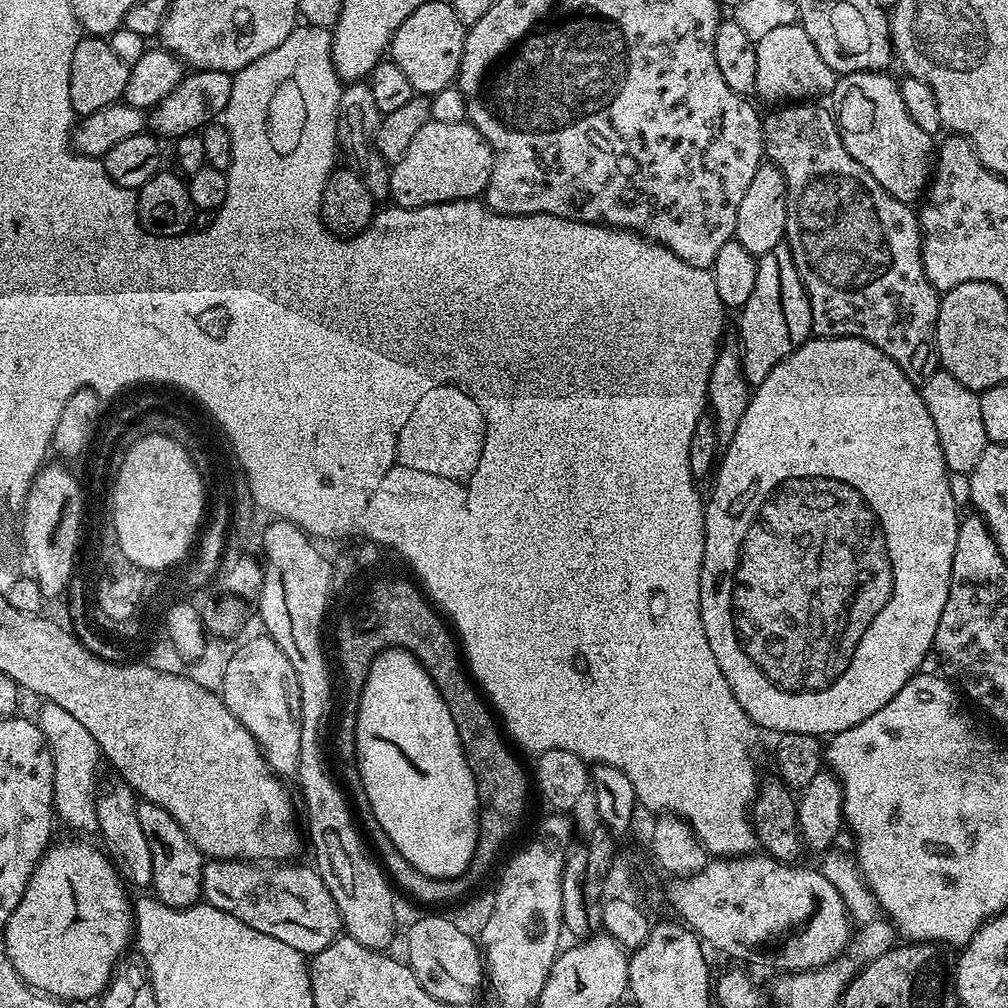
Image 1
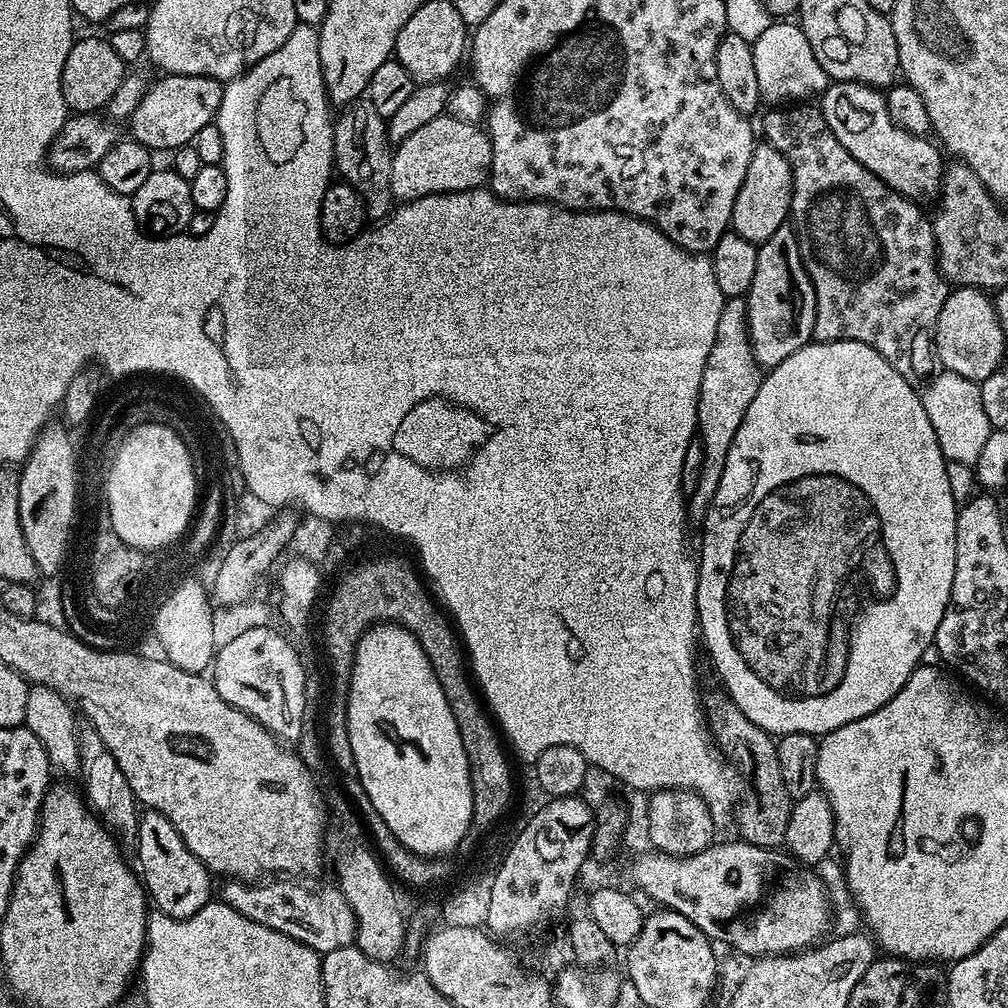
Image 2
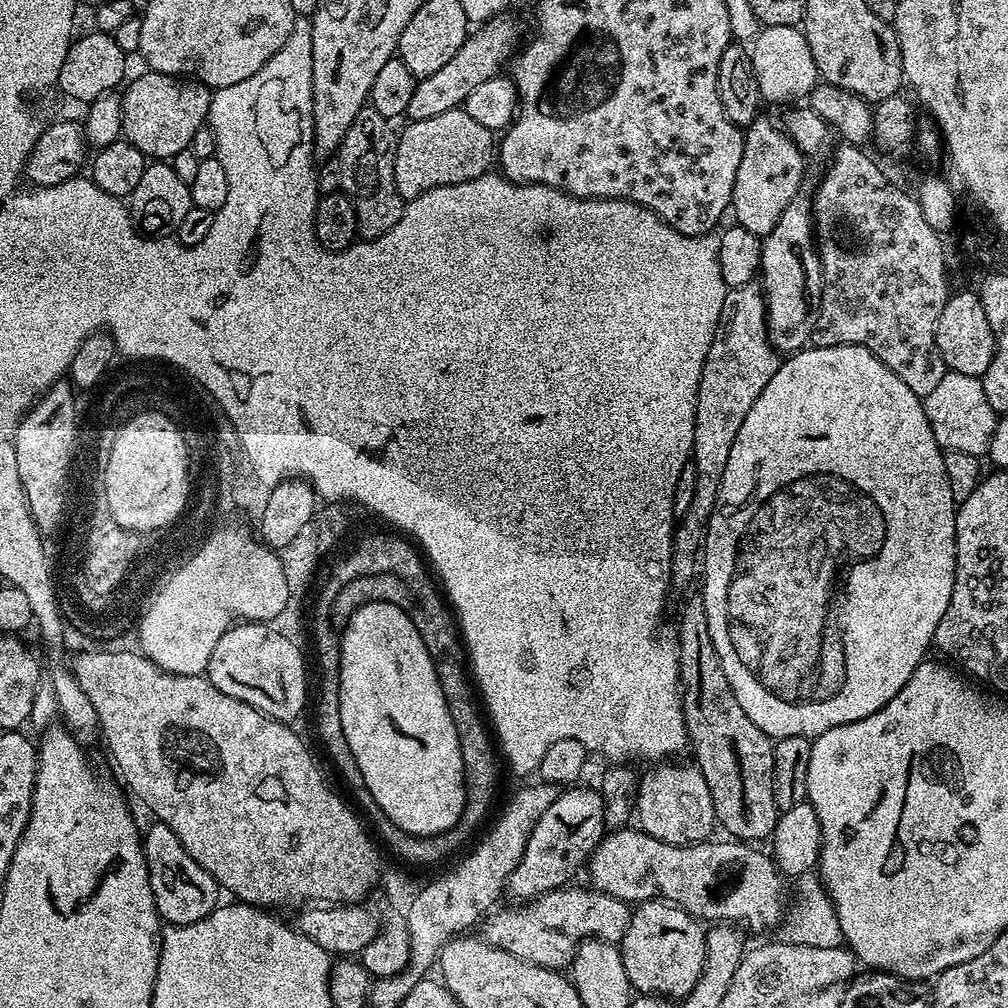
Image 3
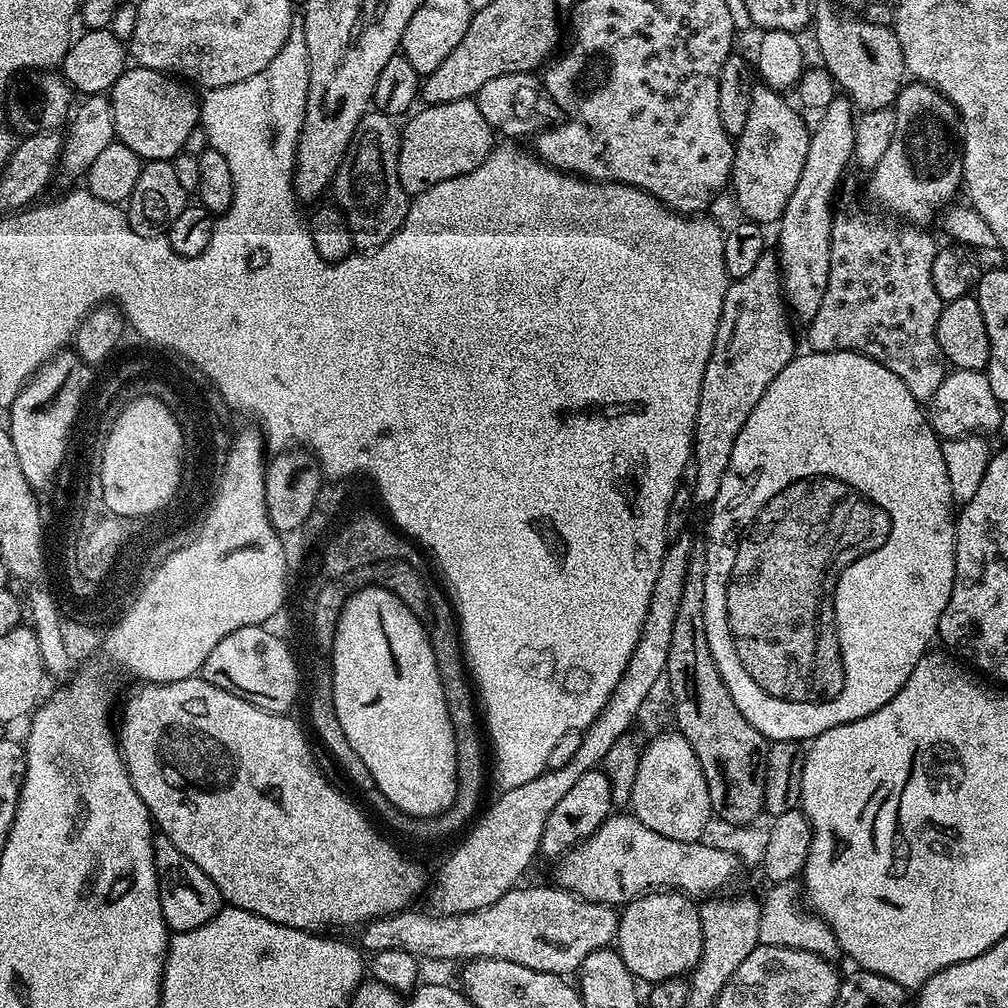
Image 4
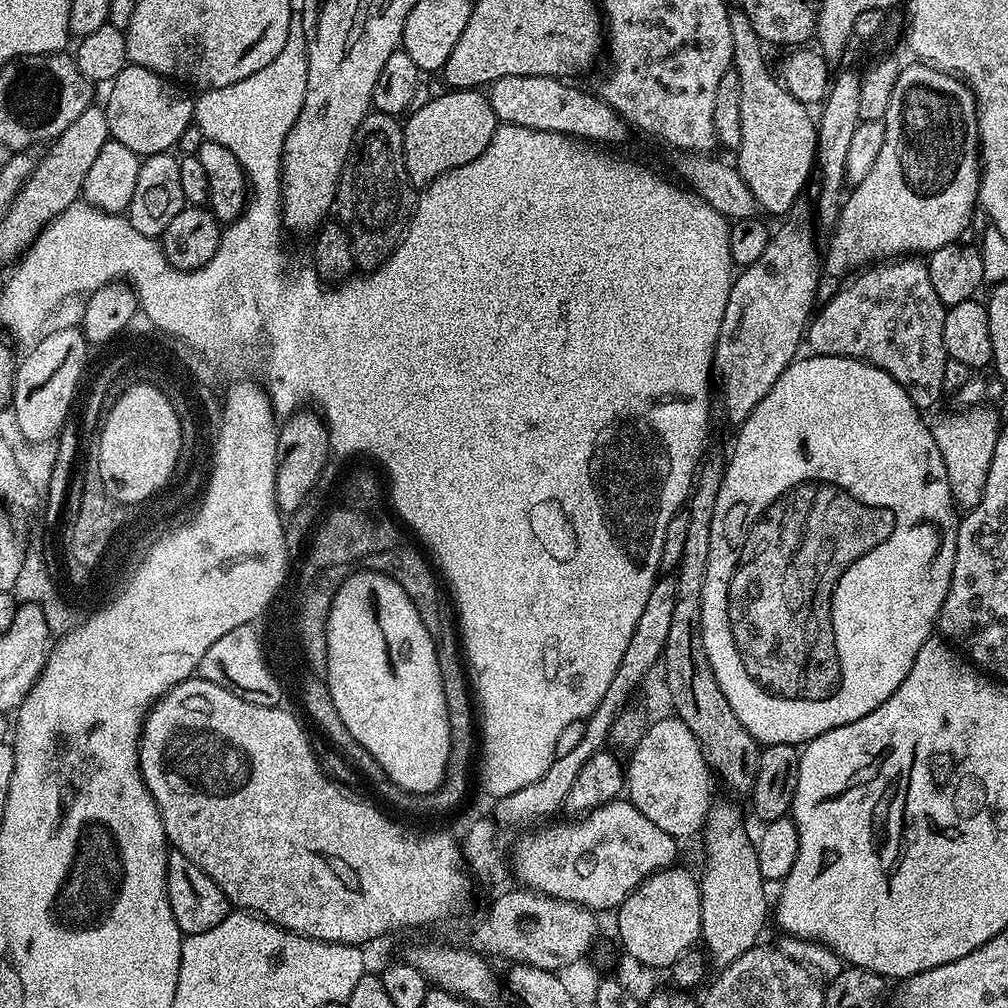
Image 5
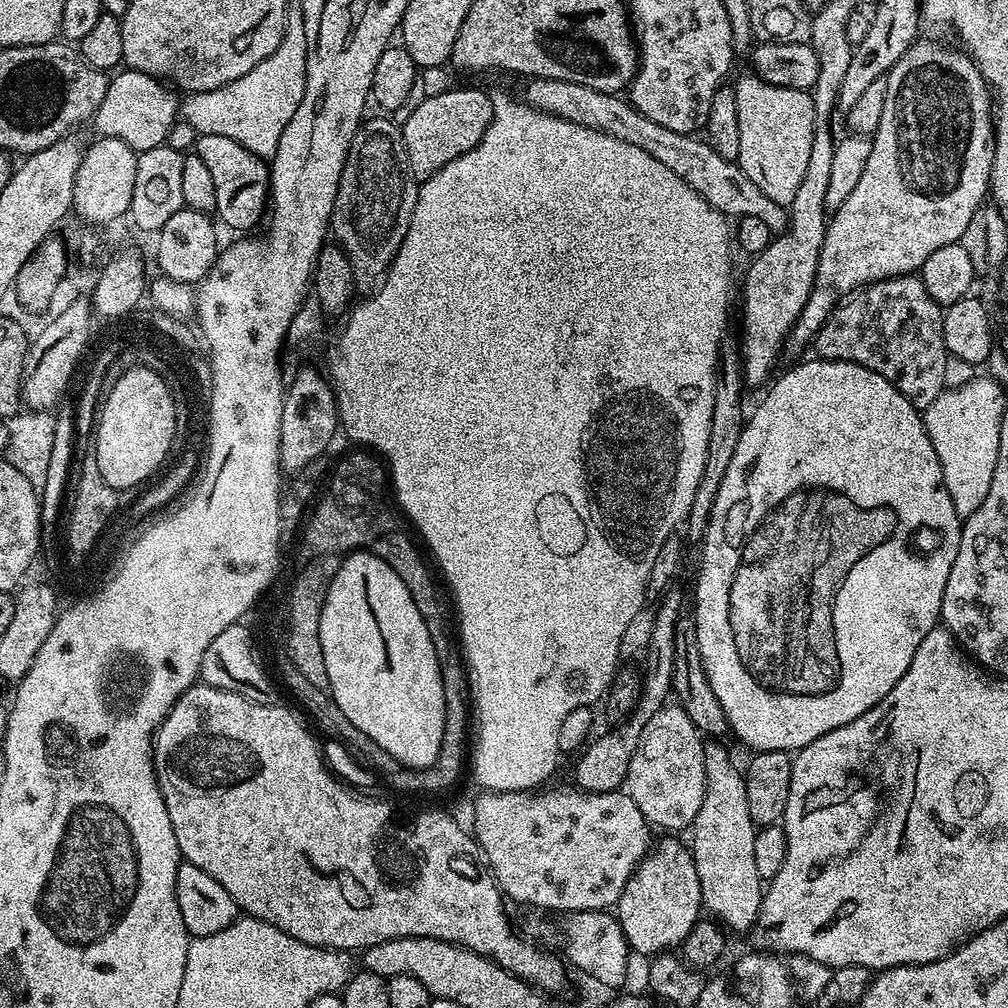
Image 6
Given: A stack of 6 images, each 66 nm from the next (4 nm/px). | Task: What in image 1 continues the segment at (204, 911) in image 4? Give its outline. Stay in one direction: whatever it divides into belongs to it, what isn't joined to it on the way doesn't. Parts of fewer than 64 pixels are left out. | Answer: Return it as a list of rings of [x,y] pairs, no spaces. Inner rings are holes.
[[[140,802],[137,806],[139,825],[146,836],[146,843],[150,846],[150,859],[153,867],[153,878],[150,885],[155,899],[162,901],[171,908],[188,908],[201,899],[200,883],[206,857],[204,853],[186,838],[182,826],[162,810],[162,806]]]

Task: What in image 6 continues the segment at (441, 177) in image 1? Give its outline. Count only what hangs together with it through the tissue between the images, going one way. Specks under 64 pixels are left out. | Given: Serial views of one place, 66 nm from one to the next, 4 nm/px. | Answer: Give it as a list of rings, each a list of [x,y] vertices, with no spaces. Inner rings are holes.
[[[452,88],[449,92],[440,92],[437,96],[428,96],[405,120],[402,120],[404,133],[404,149],[408,159],[408,168],[413,176],[427,178],[440,172],[442,166],[454,162],[462,154],[466,154],[486,134],[486,126],[492,121],[492,96],[484,93],[480,88]]]

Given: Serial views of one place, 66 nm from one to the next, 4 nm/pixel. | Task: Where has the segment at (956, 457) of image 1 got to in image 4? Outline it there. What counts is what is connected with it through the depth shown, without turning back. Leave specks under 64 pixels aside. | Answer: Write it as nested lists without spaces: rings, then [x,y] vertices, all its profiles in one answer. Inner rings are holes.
[[[957,368],[945,375],[934,398],[927,401],[926,415],[937,436],[944,440],[956,440],[959,436],[995,433],[1000,426],[1002,405],[998,398],[994,398],[994,390],[990,390],[987,371]]]

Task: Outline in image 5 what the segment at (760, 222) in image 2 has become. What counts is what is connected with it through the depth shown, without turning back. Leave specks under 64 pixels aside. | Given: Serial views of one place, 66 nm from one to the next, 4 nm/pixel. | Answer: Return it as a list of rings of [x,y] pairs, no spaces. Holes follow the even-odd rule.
[[[733,7],[729,13],[730,34],[732,42],[732,68],[742,81],[742,142],[735,149],[734,167],[740,171],[746,186],[750,186],[750,194],[754,194],[757,205],[764,208],[772,216],[783,217],[791,213],[792,208],[801,199],[800,191],[808,180],[808,175],[813,175],[816,163],[816,126],[817,121],[810,113],[809,105],[803,104],[798,98],[784,88],[775,75],[768,73],[764,65],[764,56],[760,53],[762,41],[750,18],[745,14],[743,7]]]

